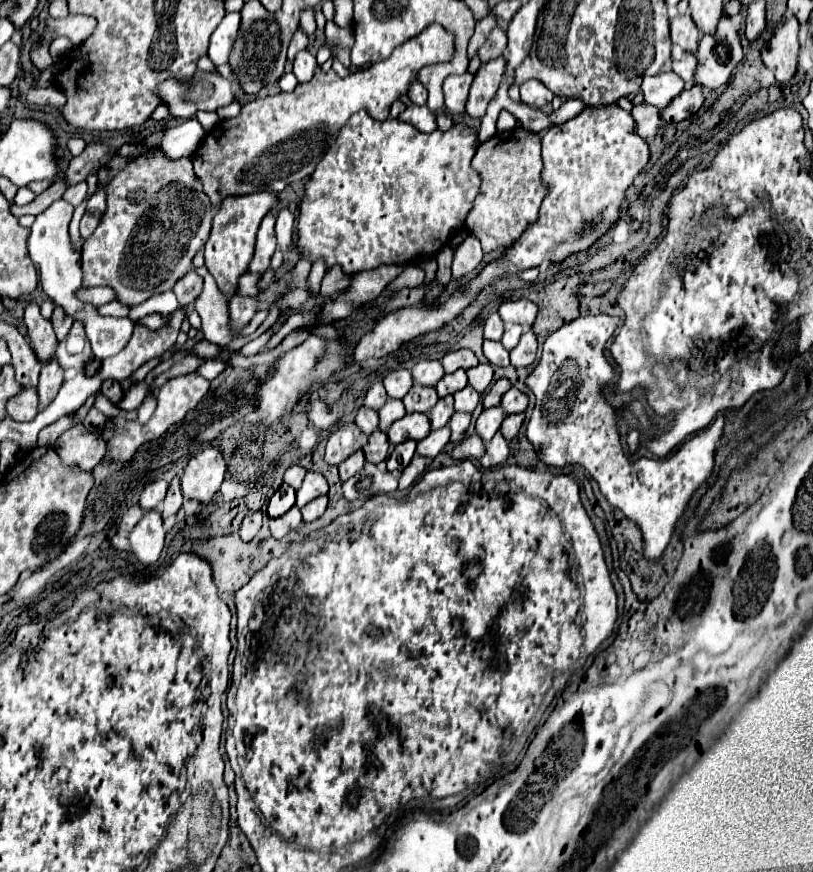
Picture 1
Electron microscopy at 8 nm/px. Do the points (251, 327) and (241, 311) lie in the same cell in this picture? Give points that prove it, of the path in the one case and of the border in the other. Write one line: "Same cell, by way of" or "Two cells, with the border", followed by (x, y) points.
Two cells, with the border (230, 300), (229, 311), (231, 325), (234, 330), (244, 327), (258, 311)

